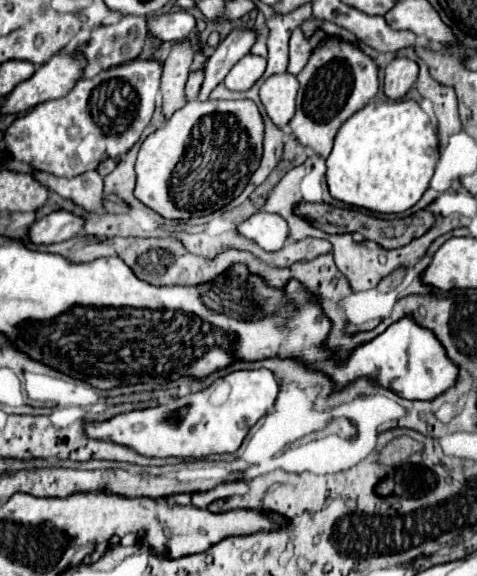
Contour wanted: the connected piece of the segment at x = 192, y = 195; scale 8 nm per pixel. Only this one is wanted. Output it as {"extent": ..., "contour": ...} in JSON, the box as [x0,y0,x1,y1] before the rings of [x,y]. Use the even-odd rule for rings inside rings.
{"extent":[134,100,264,220],"contour":[[[190,100],[168,118],[166,126],[158,128],[142,142],[136,160],[138,182],[134,196],[170,220],[188,220],[212,214],[240,196],[250,176],[258,170],[262,158],[262,138],[264,120],[252,100]]]}

